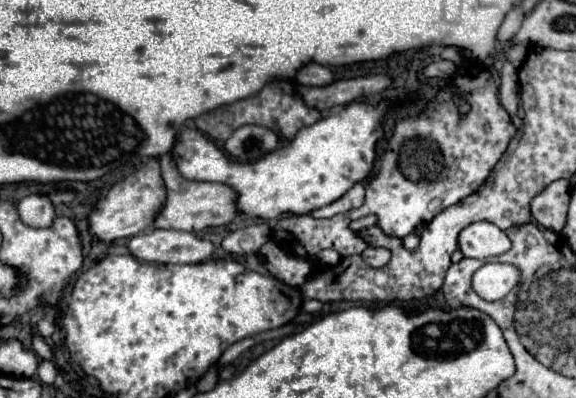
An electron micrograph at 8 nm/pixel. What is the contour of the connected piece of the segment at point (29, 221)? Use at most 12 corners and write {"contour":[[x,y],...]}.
{"contour":[[27,195],[17,205],[29,227],[49,227],[55,209],[45,195]]}

